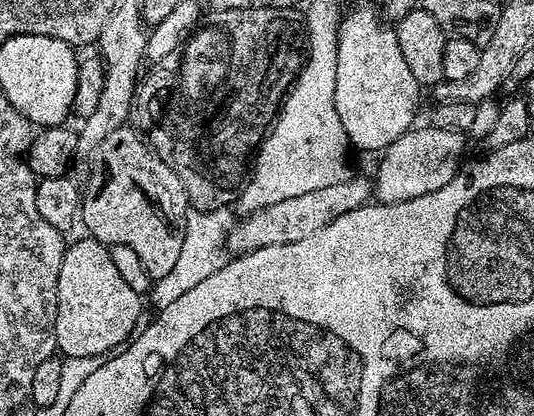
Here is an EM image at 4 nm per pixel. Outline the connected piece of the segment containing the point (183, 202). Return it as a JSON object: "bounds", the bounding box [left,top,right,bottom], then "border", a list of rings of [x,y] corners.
{"bounds":[79,126,190,281],"border":[[[131,126],[114,130],[114,134],[107,136],[94,153],[96,165],[88,176],[88,188],[86,184],[82,192],[79,219],[82,224],[84,220],[88,227],[87,235],[91,239],[99,240],[105,246],[130,246],[130,250],[138,254],[142,266],[146,266],[146,274],[157,281],[170,274],[171,268],[178,262],[190,205],[184,183],[178,178],[176,168],[166,166],[164,156],[155,156],[151,151],[155,152],[148,141]]]}

